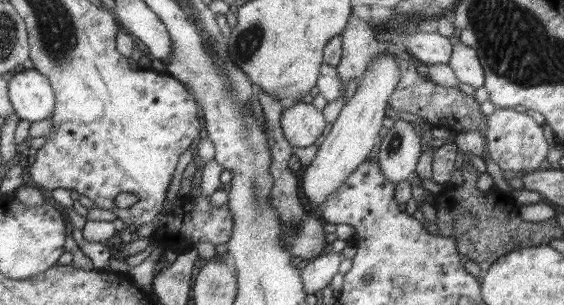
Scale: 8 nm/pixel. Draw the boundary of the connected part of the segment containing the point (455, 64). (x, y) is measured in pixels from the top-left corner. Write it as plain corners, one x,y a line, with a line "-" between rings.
457,43
452,47
452,58
448,65
453,69
458,82
478,89
484,86
484,70
474,48

